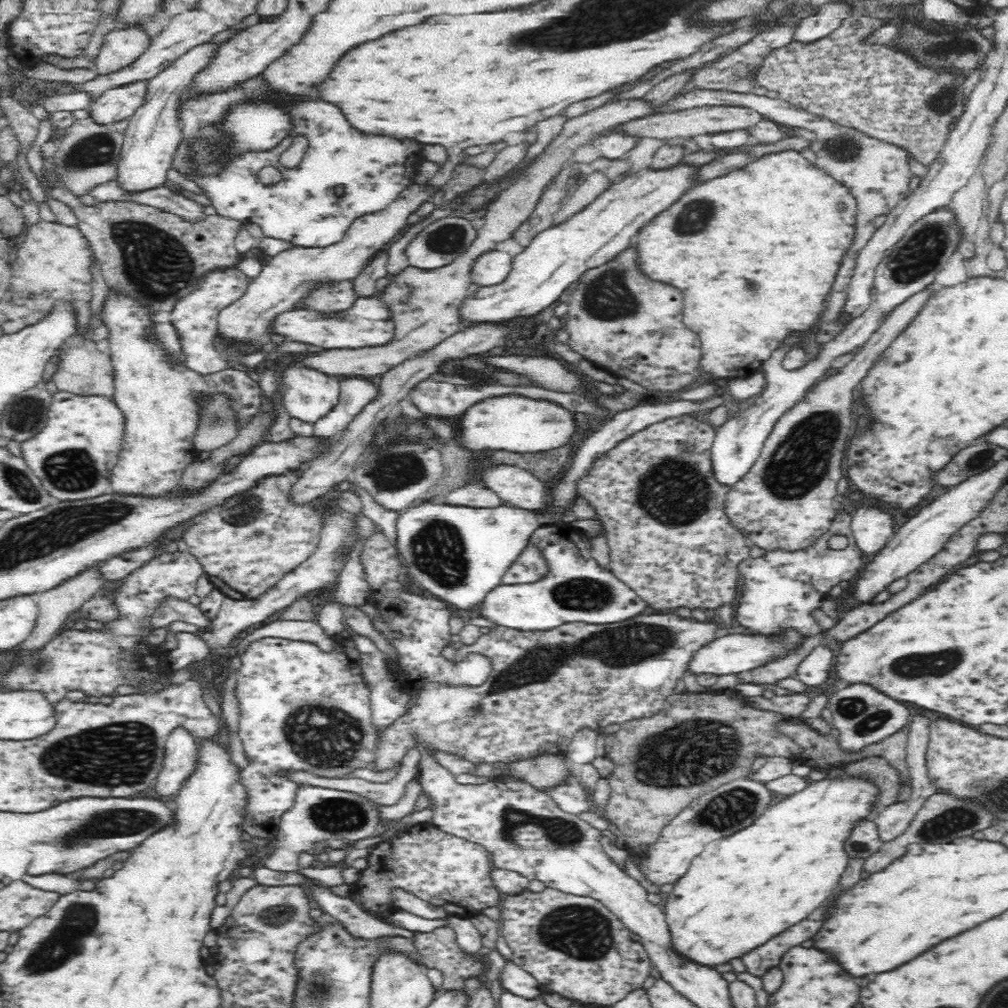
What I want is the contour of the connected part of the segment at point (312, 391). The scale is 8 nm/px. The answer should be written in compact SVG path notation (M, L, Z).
M288 365L281 372L283 374L281 406L290 418L314 424L338 404L341 387L339 378L329 378L321 372L297 365Z

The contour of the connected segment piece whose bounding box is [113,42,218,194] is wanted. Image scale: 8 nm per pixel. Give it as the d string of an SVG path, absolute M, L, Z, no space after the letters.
M202 43L185 52L170 66L167 66L154 78L148 79L145 104L127 118L128 128L124 132L120 158L116 162L116 174L113 182L124 192L142 192L162 186L166 182L166 173L172 169L174 154L183 140L178 116L178 99L192 77L209 61L218 44Z

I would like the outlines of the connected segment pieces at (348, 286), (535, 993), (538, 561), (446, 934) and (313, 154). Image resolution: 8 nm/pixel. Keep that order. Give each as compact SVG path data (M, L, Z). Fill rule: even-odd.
M316 281L312 282L312 286L314 288L309 286L308 292L296 304L297 308L315 310L320 314L343 313L344 310L351 309L360 297L358 296L358 291L356 291L354 281Z
M505 960L505 962L501 969L500 984L506 992L526 1000L534 1000L542 995L539 982L529 972L520 968L512 960Z
M526 547L504 574L502 585L518 585L536 582L547 570L537 548Z
M448 926L431 932L414 932L412 941L420 951L424 968L436 968L442 972L442 990L466 989L463 980L479 978L487 965L462 954L455 941L455 932Z
M304 100L292 108L294 114L294 130L278 148L264 154L250 153L244 158L236 158L229 163L224 173L215 177L192 177L192 180L204 190L217 214L232 218L243 224L258 224L264 237L280 238L288 244L304 248L324 248L342 240L344 232L351 222L359 216L384 210L400 196L405 186L412 184L412 178L420 162L420 144L416 140L396 140L380 134L366 134L354 128L342 110L324 100ZM296 136L304 136L308 140L306 154L296 168L284 168L278 162L278 156L294 142ZM264 166L274 166L282 172L282 179L272 185L256 182L256 172Z

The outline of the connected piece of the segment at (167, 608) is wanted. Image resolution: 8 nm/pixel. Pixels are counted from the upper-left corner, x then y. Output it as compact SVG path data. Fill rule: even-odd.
M172 596L164 597L164 600L156 605L148 622L151 624L151 628L156 629L164 628L164 626L176 622L176 620L195 624L199 628L212 623L200 612L198 606L193 606L186 600L179 600L179 598Z

